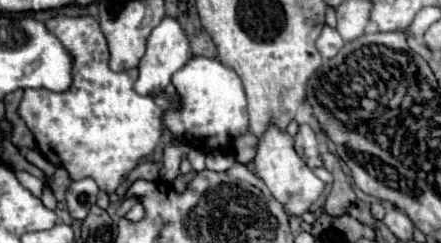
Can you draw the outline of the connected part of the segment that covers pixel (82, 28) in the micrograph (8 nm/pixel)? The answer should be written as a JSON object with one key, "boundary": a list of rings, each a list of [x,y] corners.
{"boundary":[[[56,16],[46,22],[48,30],[54,32],[62,44],[70,50],[74,56],[74,82],[70,90],[66,92],[50,92],[50,90],[24,90],[24,98],[18,106],[20,118],[26,122],[26,126],[32,130],[38,150],[56,166],[62,166],[70,172],[72,180],[80,178],[92,178],[100,190],[112,194],[124,176],[128,176],[142,158],[150,156],[158,142],[164,136],[164,114],[168,110],[160,108],[154,100],[156,96],[140,96],[134,92],[134,82],[138,78],[138,68],[130,68],[124,72],[112,72],[108,66],[108,46],[106,38],[100,32],[98,20],[92,16]]]}

